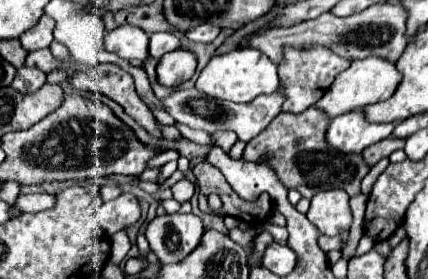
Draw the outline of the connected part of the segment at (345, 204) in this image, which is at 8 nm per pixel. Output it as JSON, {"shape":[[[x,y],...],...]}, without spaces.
{"shape":[[[344,190],[318,192],[306,216],[322,234],[336,236],[352,226],[350,196]]]}

